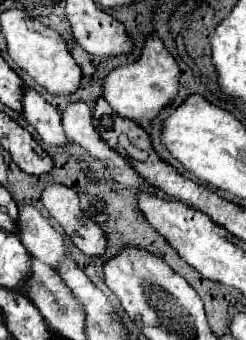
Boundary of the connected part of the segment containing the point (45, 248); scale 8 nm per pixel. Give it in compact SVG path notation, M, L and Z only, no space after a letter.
M22 204L18 210L18 238L34 258L52 268L56 268L60 258L68 252L62 234L56 232L50 222L30 204Z

